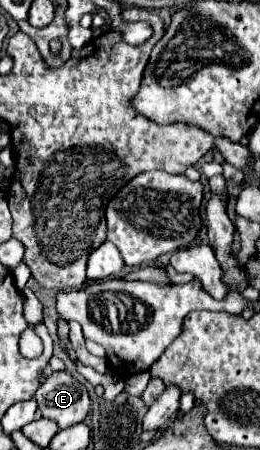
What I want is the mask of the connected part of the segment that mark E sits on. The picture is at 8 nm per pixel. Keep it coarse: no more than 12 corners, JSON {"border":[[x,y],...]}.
{"border":[[52,372],[38,388],[40,414],[60,430],[90,410],[86,386]]}

